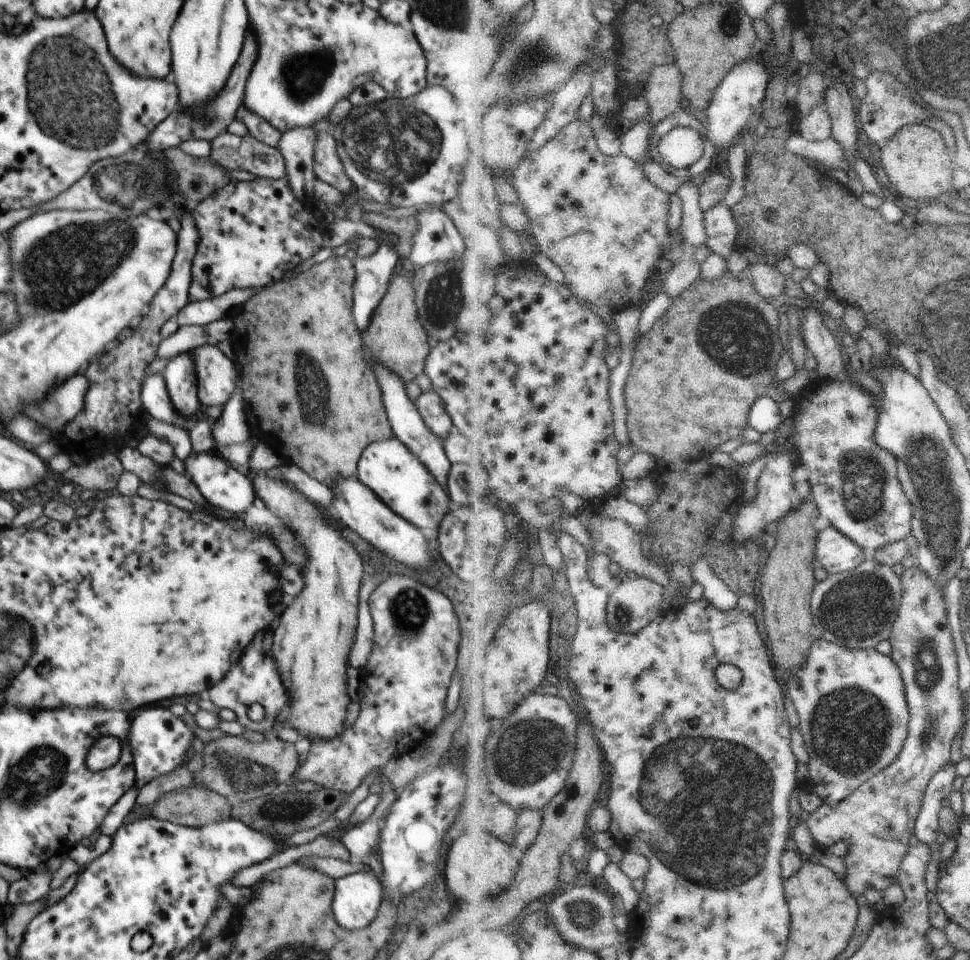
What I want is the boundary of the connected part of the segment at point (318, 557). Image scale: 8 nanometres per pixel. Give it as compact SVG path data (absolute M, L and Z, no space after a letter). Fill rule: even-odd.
M266 475L255 478L253 487L270 512L280 516L282 522L290 526L290 530L298 536L308 554L308 564L304 570L306 586L300 592L300 596L296 596L294 602L280 616L280 624L274 630L274 642L272 642L272 656L280 670L280 678L286 690L290 692L290 716L287 720L294 726L294 730L298 730L310 742L336 739L346 731L348 705L352 702L346 684L346 666L358 624L358 588L360 588L360 578L364 574L362 560L354 546L350 546L350 542L346 542L332 526L324 524L320 510L312 501L306 500L303 494L296 492L281 480L271 479Z

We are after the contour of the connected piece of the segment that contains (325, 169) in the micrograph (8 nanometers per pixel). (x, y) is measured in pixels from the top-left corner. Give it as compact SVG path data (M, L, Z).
M331 117L320 119L314 127L317 132L313 154L313 171L316 178L334 186L343 195L354 192L356 189L354 183L344 173L342 159L340 160L336 153Z

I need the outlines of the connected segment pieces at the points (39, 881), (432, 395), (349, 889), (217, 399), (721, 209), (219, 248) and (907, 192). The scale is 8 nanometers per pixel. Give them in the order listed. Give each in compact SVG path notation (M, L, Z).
M46 869L32 871L28 876L22 877L9 884L8 904L14 906L20 903L31 903L48 895L52 882L52 873Z
M433 390L424 391L416 398L414 403L426 426L440 440L443 440L452 430L453 422L438 393Z
M359 871L335 880L332 908L342 928L358 930L370 924L383 903L380 875Z
M216 345L189 352L197 376L197 395L205 407L224 406L233 395L238 376L234 363Z
M722 203L705 213L708 231L707 245L729 259L736 250L736 238L740 232L733 208Z
M256 177L252 181L235 181L230 180L227 185L214 191L205 199L199 202L196 209L192 211L193 219L197 224L198 232L200 233L200 240L197 246L197 253L194 257L191 268L191 285L189 288L189 302L208 300L217 296L222 296L224 293L232 289L256 289L265 287L272 284L274 281L281 281L284 278L292 276L292 269L296 268L302 262L306 262L308 258L312 258L316 252L322 248L322 238L330 230L330 225L326 225L323 219L316 217L314 210L314 197L307 199L298 198L295 192L289 185L289 180L286 177L279 178L278 180L270 180L264 177Z
M926 125L904 127L883 148L881 166L894 186L893 192L916 201L937 201L941 194L952 188L950 158L946 158L946 143L937 130Z

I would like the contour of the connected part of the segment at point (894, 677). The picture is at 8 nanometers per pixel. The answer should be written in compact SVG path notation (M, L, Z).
M818 637L809 654L808 664L796 669L787 682L790 695L801 716L801 731L811 756L809 775L802 790L816 793L829 805L840 804L863 784L897 762L909 740L911 710L900 665L877 648L853 649Z

